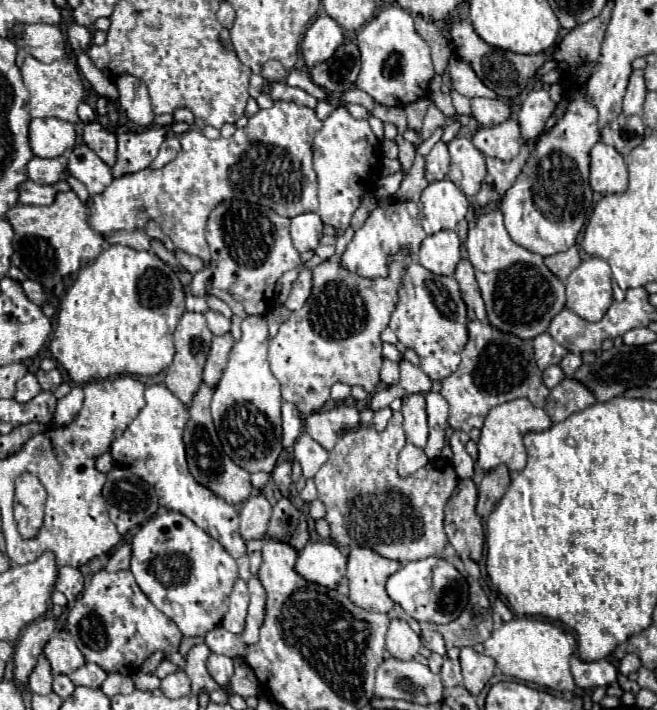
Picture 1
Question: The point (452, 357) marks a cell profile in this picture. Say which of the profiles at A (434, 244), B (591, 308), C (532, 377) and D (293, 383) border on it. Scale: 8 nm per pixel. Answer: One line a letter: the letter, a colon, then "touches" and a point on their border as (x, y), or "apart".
A: touches (430, 270)
B: apart
C: touches (456, 369)
D: touches (396, 291)

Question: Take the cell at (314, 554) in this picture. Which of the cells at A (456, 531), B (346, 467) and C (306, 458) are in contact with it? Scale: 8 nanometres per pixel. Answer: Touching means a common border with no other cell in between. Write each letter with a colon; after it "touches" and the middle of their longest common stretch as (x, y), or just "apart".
A: apart
B: touches (336, 544)
C: apart

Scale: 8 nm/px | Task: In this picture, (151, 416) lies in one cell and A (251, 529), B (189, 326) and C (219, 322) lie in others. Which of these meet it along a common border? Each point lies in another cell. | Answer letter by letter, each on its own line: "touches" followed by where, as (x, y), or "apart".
A: touches (239, 525)
B: touches (175, 395)
C: apart

